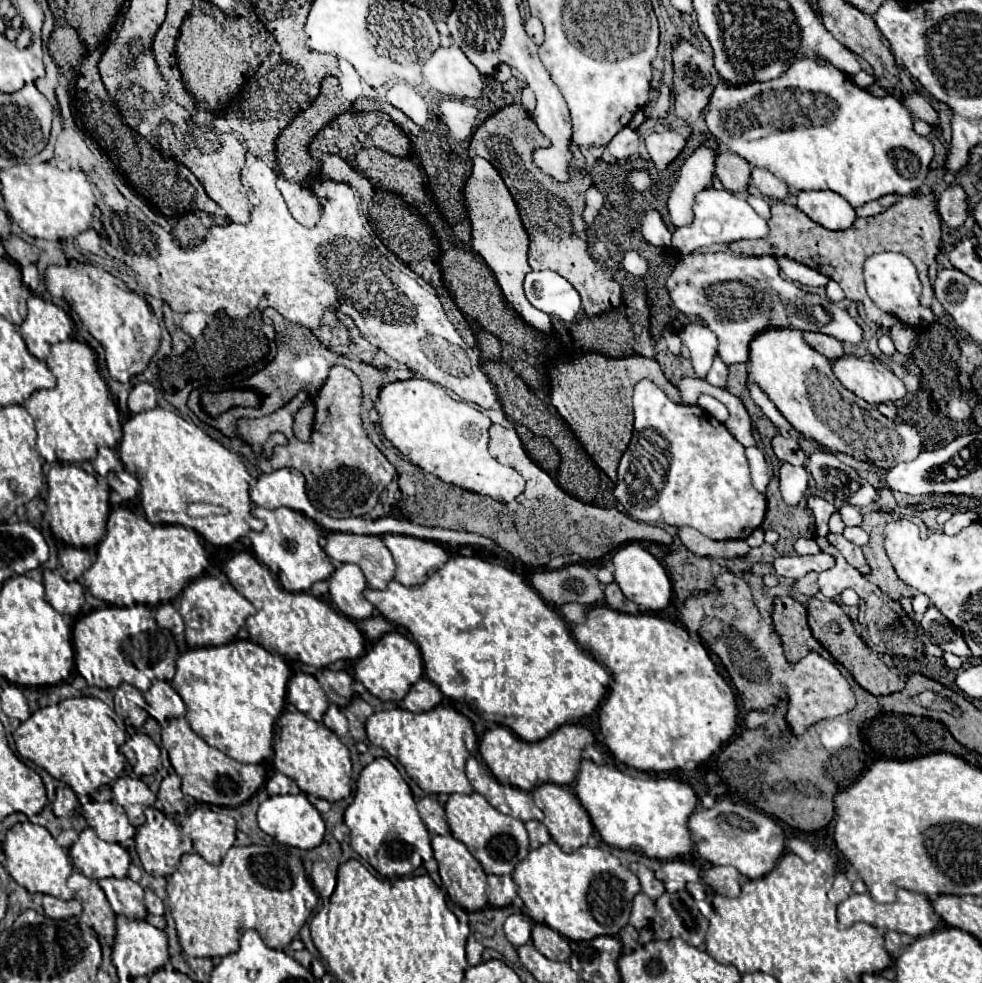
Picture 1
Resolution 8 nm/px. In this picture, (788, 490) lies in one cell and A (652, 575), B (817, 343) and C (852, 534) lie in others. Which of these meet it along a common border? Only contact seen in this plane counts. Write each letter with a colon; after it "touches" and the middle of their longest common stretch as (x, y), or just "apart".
A: apart
B: apart
C: apart

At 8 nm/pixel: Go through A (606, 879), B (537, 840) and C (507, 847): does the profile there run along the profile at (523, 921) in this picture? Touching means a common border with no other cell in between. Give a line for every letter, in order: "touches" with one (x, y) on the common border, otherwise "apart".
A: touches (529, 917)
B: apart
C: apart

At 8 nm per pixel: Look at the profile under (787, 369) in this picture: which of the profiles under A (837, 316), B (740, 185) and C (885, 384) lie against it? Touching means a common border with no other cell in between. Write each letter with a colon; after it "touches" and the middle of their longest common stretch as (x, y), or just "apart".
A: touches (766, 329)
B: apart
C: touches (849, 389)

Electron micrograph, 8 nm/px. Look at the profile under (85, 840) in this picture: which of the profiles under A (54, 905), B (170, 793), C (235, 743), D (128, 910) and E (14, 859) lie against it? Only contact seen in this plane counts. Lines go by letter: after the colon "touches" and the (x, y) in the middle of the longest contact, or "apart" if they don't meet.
A: apart
B: apart
C: apart
D: touches (112, 876)
E: touches (71, 860)

